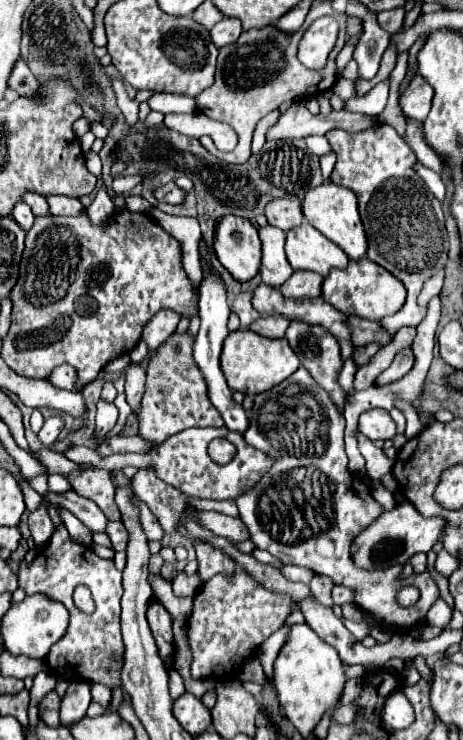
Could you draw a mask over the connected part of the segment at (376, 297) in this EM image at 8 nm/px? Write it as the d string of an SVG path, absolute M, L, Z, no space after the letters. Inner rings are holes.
M368 258L350 260L346 270L332 270L322 284L322 298L344 312L346 316L356 316L364 320L380 322L386 316L396 314L406 300L404 284L396 280L388 270L380 268L378 264L372 264Z

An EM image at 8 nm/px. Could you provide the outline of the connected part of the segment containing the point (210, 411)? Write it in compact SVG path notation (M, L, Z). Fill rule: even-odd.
M172 334L158 350L150 356L146 368L146 392L142 398L142 408L138 412L140 436L156 444L164 442L176 432L192 426L224 426L220 412L212 408L206 394L206 382L196 368L192 358L194 338L190 334Z

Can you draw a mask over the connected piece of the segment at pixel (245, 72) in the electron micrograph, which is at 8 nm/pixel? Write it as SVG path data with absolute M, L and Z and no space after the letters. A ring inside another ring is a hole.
M276 24L264 26L264 28L252 28L240 34L236 44L228 44L220 48L218 54L218 66L216 66L216 82L204 90L200 96L196 96L198 110L212 120L230 124L238 134L238 146L234 152L220 152L210 136L200 138L204 148L212 154L216 154L220 160L230 164L242 164L250 158L250 144L252 144L252 132L262 116L272 112L272 108L278 108L282 102L298 96L318 96L332 88L336 80L334 62L328 62L322 70L310 70L306 68L298 58L298 42L302 38L304 30L300 28L296 32L296 44L294 34L284 34L276 28Z

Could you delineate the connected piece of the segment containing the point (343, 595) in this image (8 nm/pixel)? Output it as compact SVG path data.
M334 586L332 588L332 600L334 604L346 604L346 602L352 602L352 590L348 590L346 586Z

